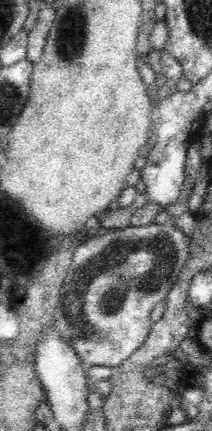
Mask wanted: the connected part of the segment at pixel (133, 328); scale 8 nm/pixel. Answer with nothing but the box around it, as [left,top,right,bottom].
[53,220,191,368]

